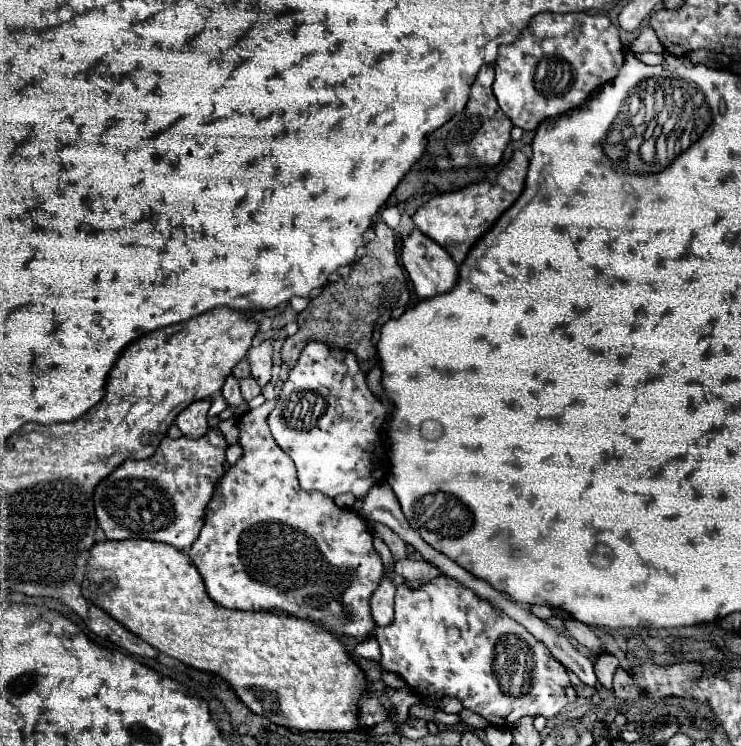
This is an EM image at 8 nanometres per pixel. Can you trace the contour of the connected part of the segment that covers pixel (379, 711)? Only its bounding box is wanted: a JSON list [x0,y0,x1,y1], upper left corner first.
[358,694,388,726]

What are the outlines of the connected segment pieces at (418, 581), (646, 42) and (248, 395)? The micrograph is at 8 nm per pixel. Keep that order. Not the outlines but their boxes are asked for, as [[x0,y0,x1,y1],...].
[[394,558,442,588],[630,26,664,52],[240,378,260,402]]

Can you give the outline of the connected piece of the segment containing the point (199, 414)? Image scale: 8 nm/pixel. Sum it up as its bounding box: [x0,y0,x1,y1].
[176,398,212,438]

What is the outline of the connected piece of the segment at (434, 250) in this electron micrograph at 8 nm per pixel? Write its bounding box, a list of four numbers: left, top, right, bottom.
[402,230,458,298]

